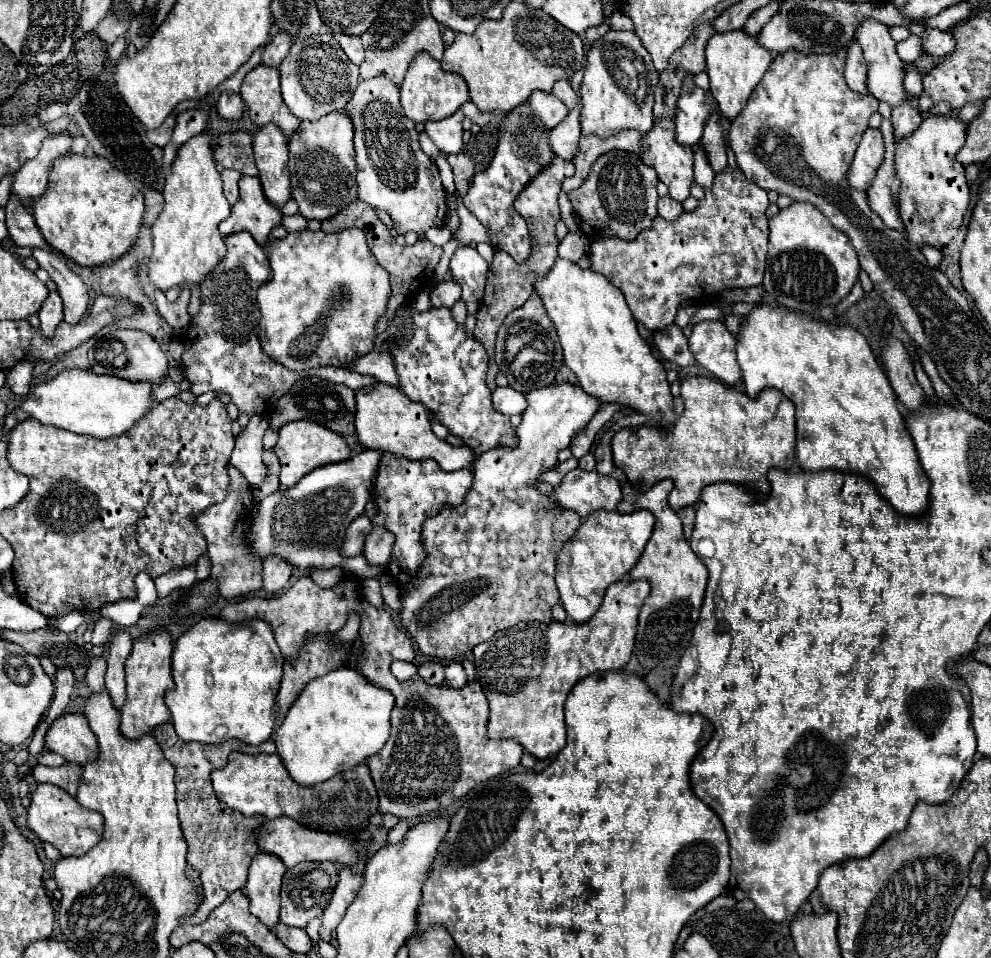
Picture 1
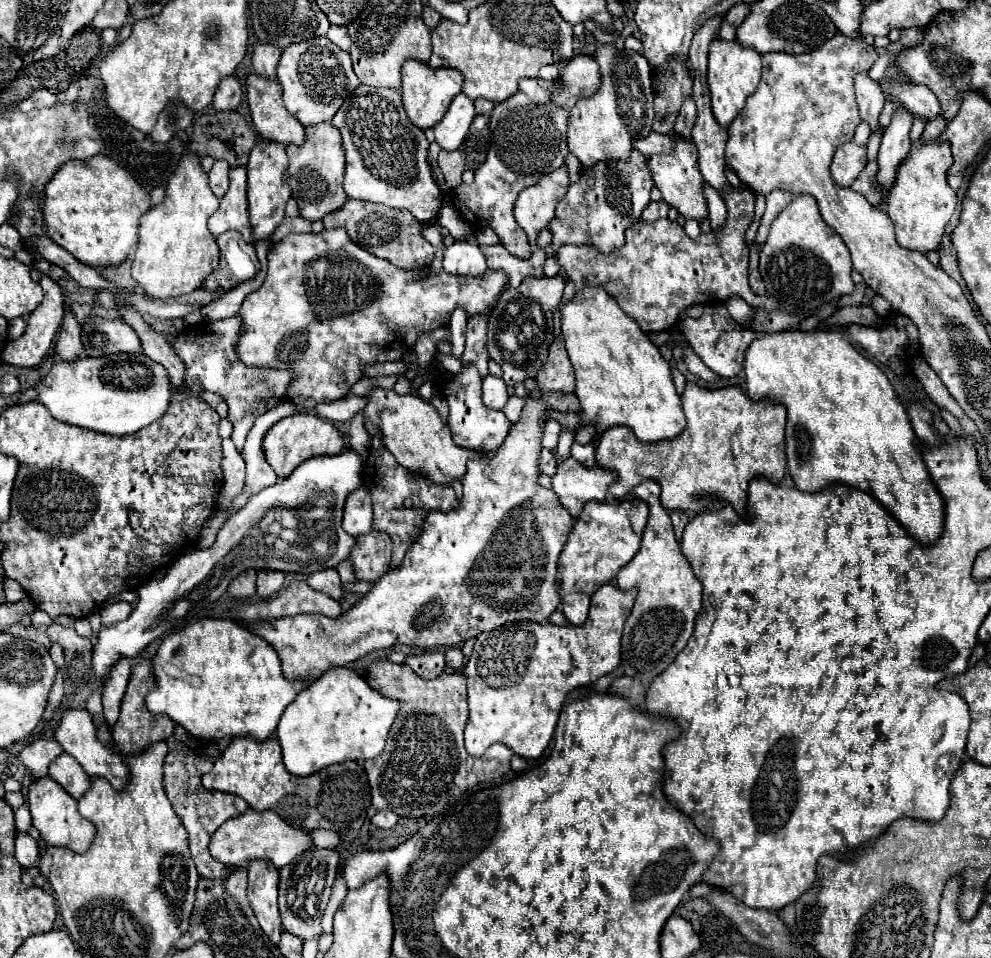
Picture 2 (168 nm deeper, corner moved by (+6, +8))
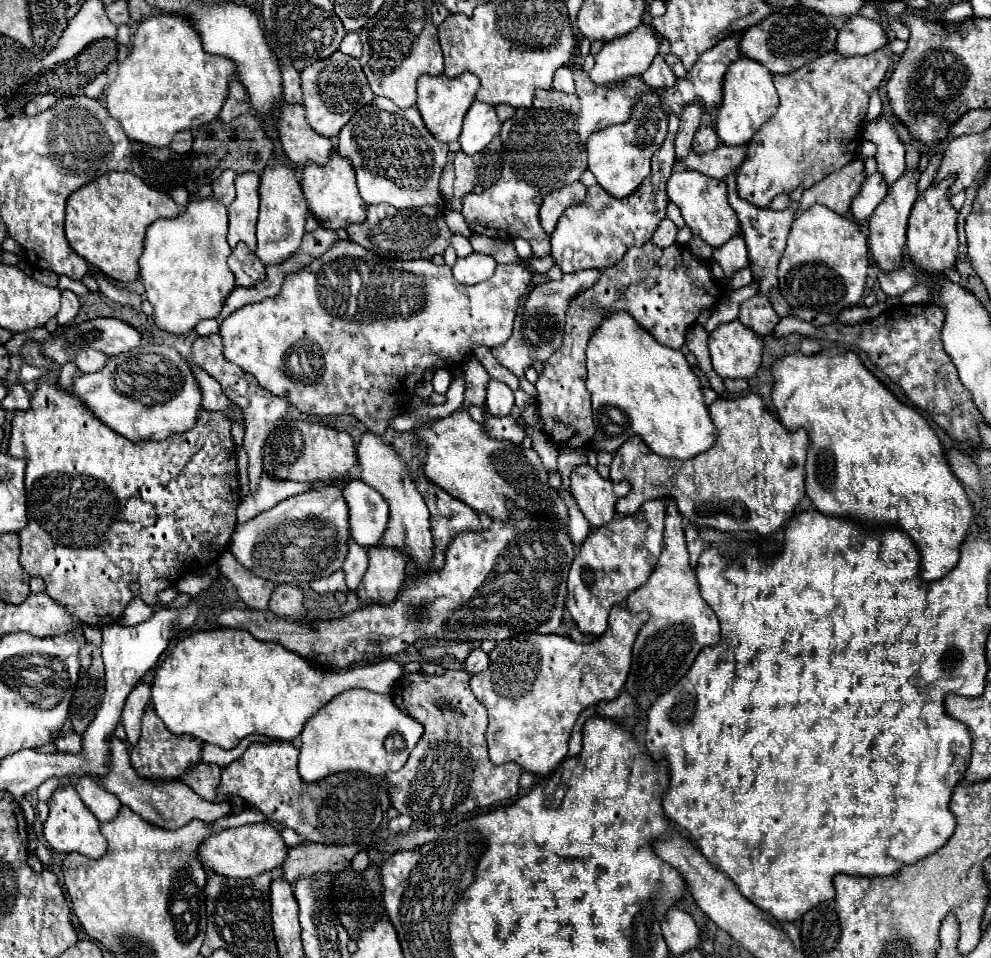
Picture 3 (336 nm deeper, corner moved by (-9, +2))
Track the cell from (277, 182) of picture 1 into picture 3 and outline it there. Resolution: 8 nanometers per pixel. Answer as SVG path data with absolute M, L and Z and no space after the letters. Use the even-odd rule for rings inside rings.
M270 164L260 180L260 216L256 226L258 248L254 252L260 258L260 262L264 262L264 266L284 262L284 258L290 258L300 248L300 240L306 232L306 216L306 198L294 172L282 164Z

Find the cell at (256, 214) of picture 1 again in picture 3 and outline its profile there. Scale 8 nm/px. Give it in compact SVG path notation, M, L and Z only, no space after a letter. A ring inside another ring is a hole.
M236 174L236 200L228 206L228 220L230 220L230 230L228 230L228 244L234 248L238 242L244 242L252 252L256 250L256 218L258 218L258 184L260 176L258 174Z

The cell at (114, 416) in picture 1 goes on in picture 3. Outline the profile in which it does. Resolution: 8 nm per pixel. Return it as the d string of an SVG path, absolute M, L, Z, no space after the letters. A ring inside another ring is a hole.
M144 344L136 350L108 358L100 372L82 374L74 380L72 392L80 396L106 426L132 442L160 442L172 434L188 432L202 410L200 384L186 358L166 344Z

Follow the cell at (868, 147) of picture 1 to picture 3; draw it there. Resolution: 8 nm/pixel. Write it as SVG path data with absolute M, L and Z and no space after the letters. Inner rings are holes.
M854 158L842 170L832 172L830 176L816 182L812 188L804 190L804 194L800 198L800 212L808 210L814 202L818 202L818 204L824 204L830 210L846 216L846 212L850 210L850 202L856 196L856 192L860 190L864 178L866 178L866 172L864 172L862 160Z

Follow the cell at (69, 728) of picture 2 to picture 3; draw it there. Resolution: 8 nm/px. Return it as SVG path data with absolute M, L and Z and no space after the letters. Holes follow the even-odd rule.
M118 738L110 740L110 756L112 756L112 770L108 772L108 776L100 782L102 788L106 788L108 792L112 792L122 804L130 806L136 814L140 814L144 820L148 820L150 824L156 824L160 828L178 828L188 824L190 820L202 820L204 824L214 824L216 820L230 816L232 814L232 804L230 802L208 802L204 798L200 798L194 790L190 790L184 782L172 780L172 782L154 782L154 780L146 780L140 778L136 774L136 770L130 764L130 756L128 756L128 748L124 742L120 742Z

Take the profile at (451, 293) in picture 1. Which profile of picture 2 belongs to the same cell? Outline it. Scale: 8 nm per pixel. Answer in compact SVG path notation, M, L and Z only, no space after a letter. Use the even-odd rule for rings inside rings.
M343 228L323 230L321 234L289 234L269 250L267 260L269 268L263 286L251 292L239 310L243 326L237 354L247 366L293 370L295 380L287 390L287 398L305 408L347 396L351 384L361 378L363 366L401 360L401 354L413 348L413 342L421 332L443 326L457 306L463 306L469 316L487 312L507 282L505 272L499 270L487 270L487 282L485 276L455 276L445 270L439 274L429 272L427 268L419 272L401 270L353 244Z

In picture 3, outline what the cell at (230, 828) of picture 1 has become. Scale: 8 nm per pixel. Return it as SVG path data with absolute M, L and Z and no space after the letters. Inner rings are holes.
M200 764L198 768L188 770L188 774L182 776L182 782L186 786L190 786L194 792L198 792L202 798L212 800L212 802L220 802L222 796L216 792L220 772L222 772L222 768L216 764Z

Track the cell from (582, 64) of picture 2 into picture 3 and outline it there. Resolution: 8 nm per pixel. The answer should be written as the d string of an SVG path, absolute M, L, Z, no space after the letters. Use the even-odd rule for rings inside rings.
M640 24L636 30L632 30L628 36L620 36L614 38L610 42L604 44L604 48L600 50L600 54L596 56L596 64L590 72L592 82L606 86L606 84L614 84L614 82L624 82L624 78L632 76L632 74L642 74L648 70L648 66L652 64L652 60L656 58L660 48L660 34L654 30L654 26L650 24Z

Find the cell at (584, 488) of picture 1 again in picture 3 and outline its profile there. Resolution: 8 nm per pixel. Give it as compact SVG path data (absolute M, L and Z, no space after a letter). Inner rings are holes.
M584 464L572 470L570 490L590 526L600 528L616 516L616 500L630 492L630 484L626 480L614 484L600 478L594 468Z

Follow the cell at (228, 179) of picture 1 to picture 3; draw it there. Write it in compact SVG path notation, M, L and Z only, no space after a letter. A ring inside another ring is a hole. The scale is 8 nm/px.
M224 170L224 174L220 174L220 178L216 178L216 182L212 182L212 196L222 202L224 206L230 206L236 198L236 190L234 190L234 170Z

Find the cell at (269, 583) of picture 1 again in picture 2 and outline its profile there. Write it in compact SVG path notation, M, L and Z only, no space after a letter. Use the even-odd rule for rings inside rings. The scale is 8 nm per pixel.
M259 570L257 572L257 594L261 598L269 598L283 586L283 580L285 580L285 572Z

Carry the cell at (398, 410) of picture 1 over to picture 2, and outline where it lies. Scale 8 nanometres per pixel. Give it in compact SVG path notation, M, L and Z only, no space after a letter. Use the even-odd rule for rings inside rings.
M371 388L371 392L365 398L367 404L359 414L365 422L373 424L381 432L385 448L397 458L401 466L405 466L411 472L425 472L425 476L437 484L449 484L453 478L463 478L467 460L491 456L457 446L451 440L449 426L443 424L437 410L421 396L397 394L395 390L385 388Z

